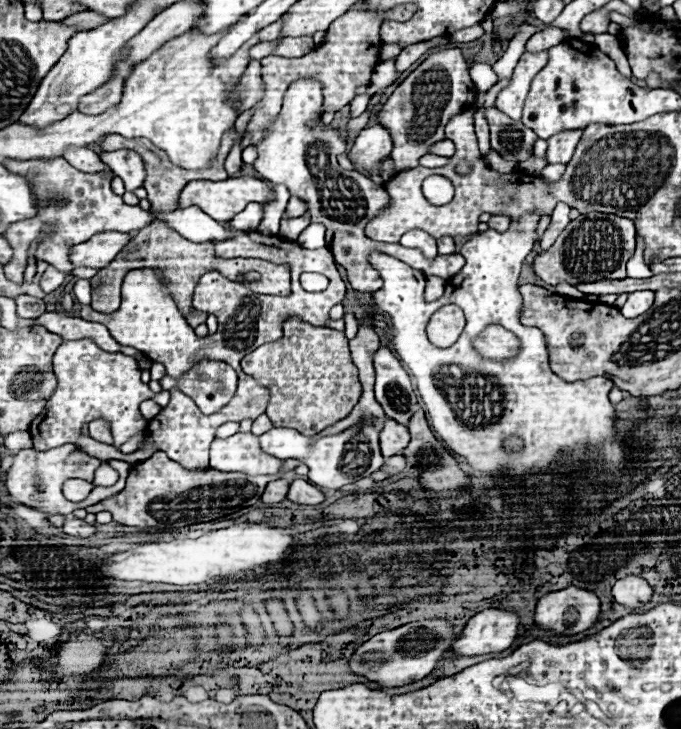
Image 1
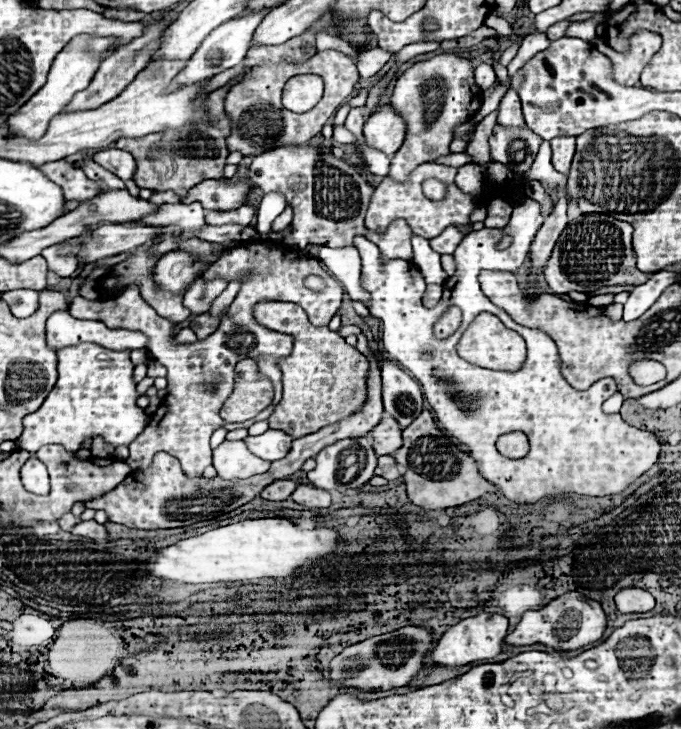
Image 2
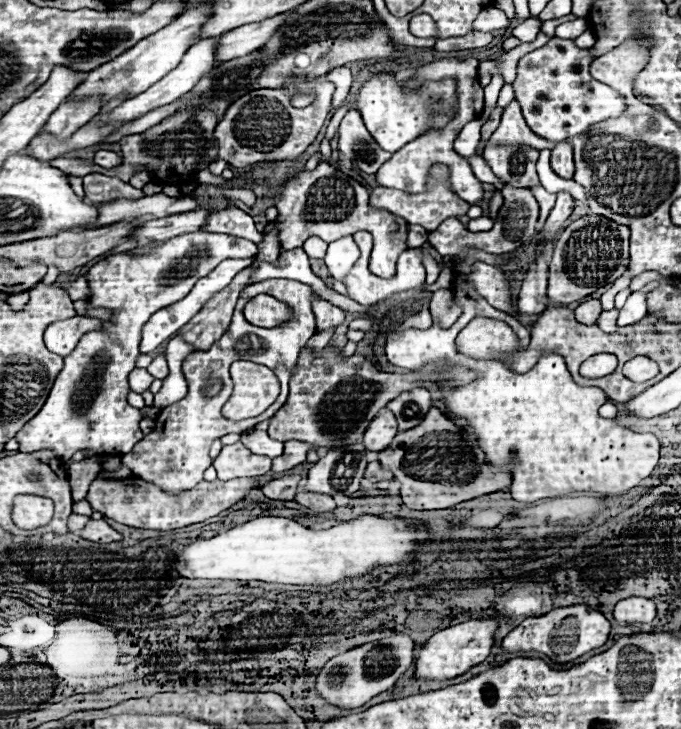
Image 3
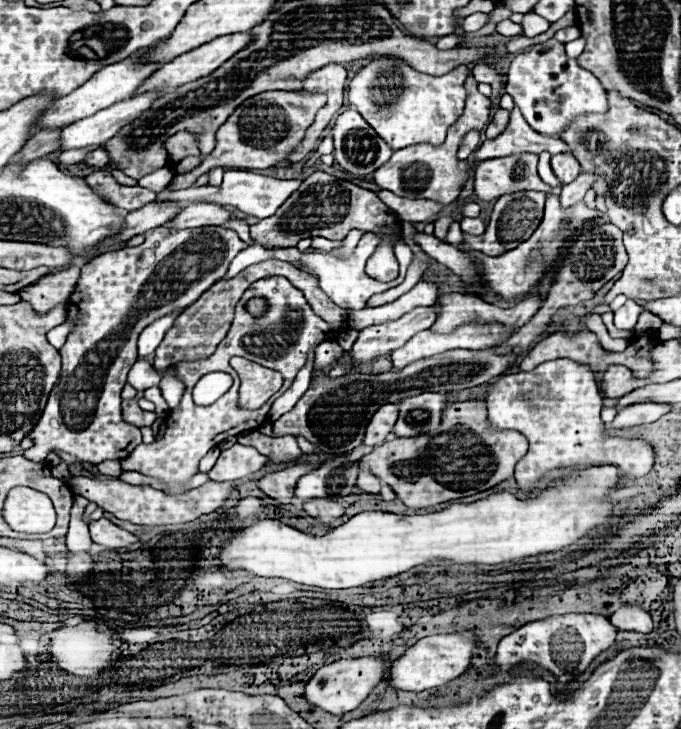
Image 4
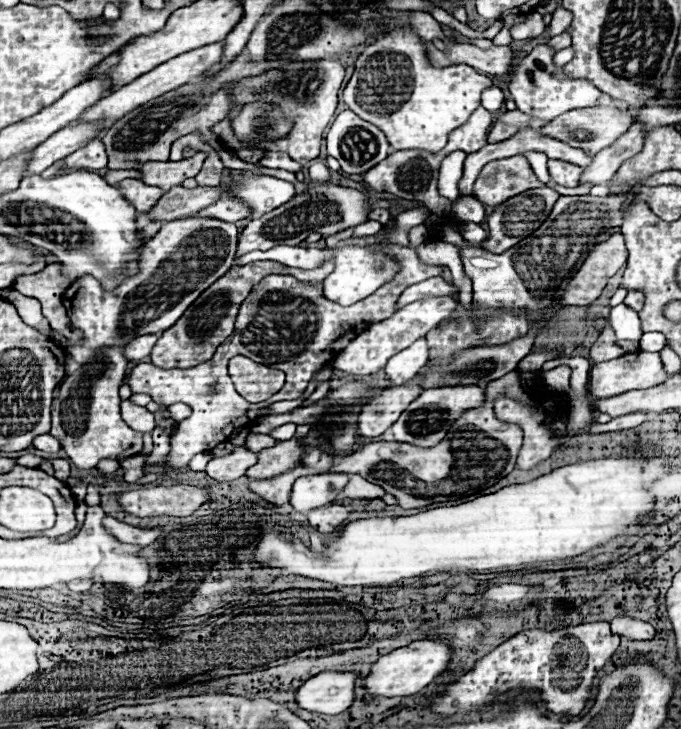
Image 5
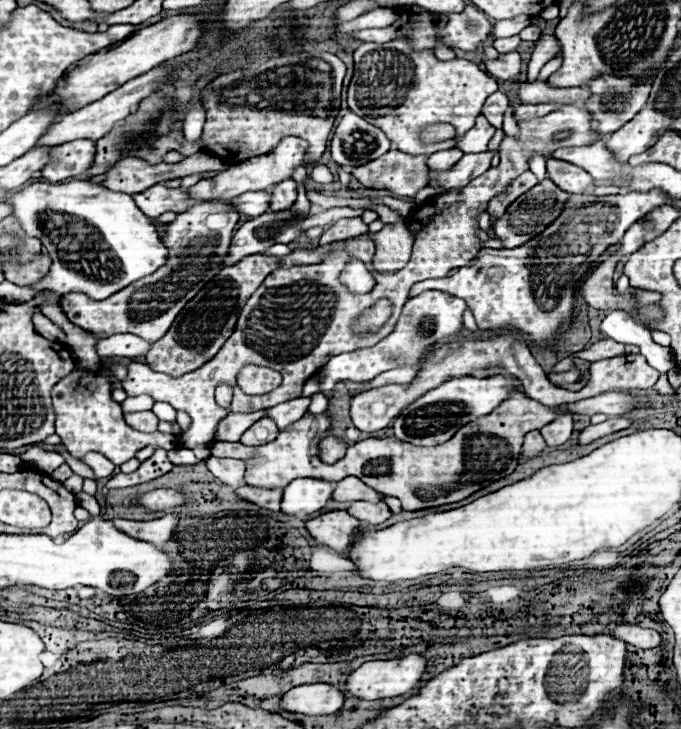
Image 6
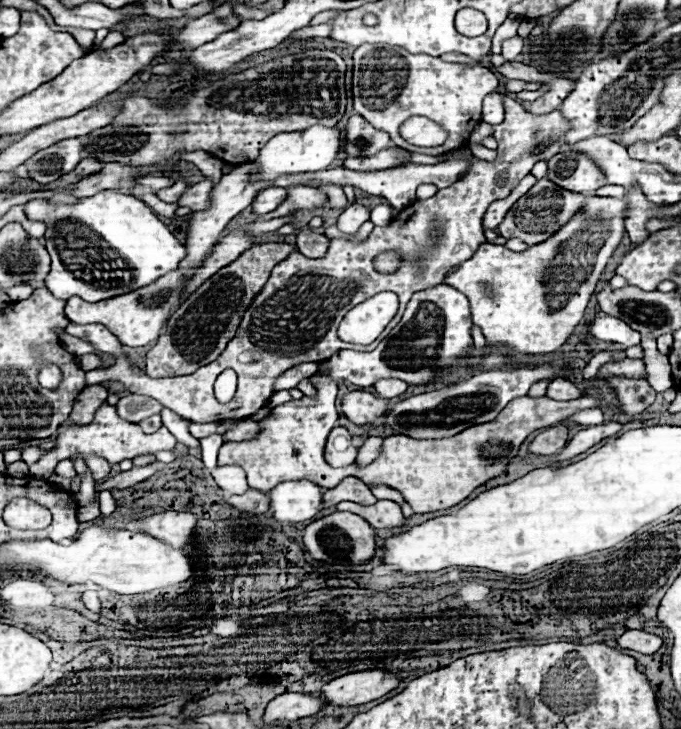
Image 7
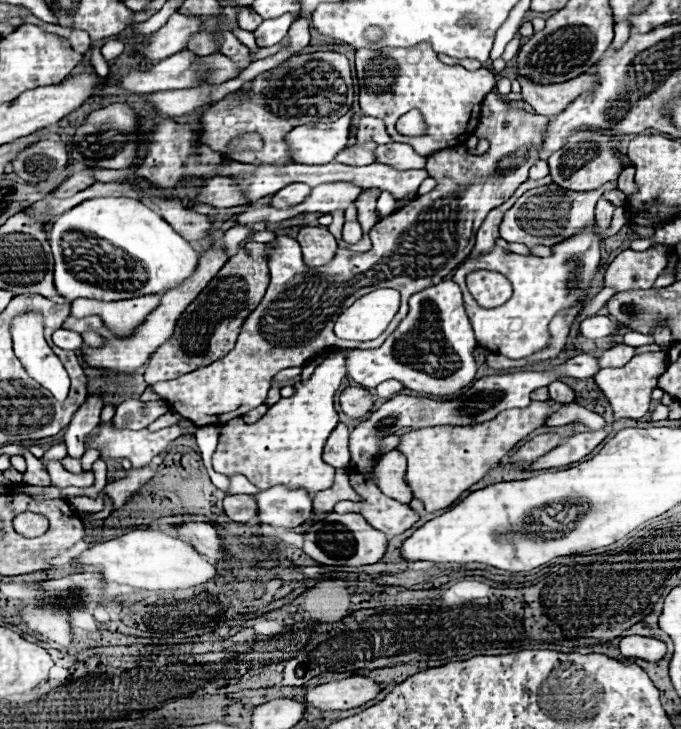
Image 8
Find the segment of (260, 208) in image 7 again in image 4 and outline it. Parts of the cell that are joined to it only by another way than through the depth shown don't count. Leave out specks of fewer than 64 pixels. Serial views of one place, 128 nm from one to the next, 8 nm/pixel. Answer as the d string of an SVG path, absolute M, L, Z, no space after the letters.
M196 202L182 210L172 222L166 224L166 228L198 228L198 226L222 226L228 220L234 218L234 212L230 212L226 206L216 206L210 202Z

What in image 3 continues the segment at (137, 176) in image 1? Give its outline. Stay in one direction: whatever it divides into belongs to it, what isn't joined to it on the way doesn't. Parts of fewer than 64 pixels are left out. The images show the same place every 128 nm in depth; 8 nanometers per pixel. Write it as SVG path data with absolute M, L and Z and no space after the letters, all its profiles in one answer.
M100 150L100 152L94 154L94 164L102 166L102 168L114 168L114 166L120 166L122 164L122 158L116 152Z

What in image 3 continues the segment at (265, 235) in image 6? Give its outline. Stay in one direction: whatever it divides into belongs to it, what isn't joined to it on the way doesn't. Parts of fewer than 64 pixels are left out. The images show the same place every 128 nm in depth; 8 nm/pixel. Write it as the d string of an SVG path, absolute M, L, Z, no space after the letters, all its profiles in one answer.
M322 162L316 170L300 172L298 176L286 182L284 190L276 196L278 218L274 222L268 222L264 232L276 228L282 248L292 250L302 246L304 240L314 234L326 242L334 242L350 232L354 234L358 230L368 230L374 236L374 250L370 255L369 269L380 278L392 278L396 274L396 258L408 248L408 224L402 218L388 214L386 210L376 210L368 206L368 200L370 194L362 184L332 168L330 164Z

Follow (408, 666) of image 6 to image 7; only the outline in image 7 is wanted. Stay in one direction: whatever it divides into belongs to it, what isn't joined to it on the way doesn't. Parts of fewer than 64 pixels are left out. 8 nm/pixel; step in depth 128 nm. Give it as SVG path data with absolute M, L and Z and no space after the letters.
M362 670L340 676L322 686L322 696L332 706L360 706L382 698L398 686L398 678L384 670Z

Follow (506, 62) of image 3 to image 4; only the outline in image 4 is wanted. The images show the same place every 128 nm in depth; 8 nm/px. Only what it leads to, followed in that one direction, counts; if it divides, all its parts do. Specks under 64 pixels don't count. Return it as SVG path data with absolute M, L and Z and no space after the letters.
M480 62L480 64L476 64L472 68L472 76L474 76L474 80L488 82L492 86L492 98L490 100L492 100L492 112L494 112L496 106L498 106L498 100L500 100L500 88L504 84L502 74L496 70L496 66L486 64L486 62Z

